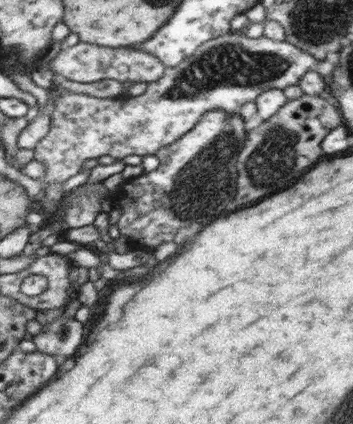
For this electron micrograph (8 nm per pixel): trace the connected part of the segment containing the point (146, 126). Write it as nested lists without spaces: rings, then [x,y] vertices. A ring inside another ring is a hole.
[[[223,34],[205,42],[194,53],[174,67],[165,67],[163,74],[157,80],[148,82],[143,94],[127,99],[117,100],[91,96],[89,92],[77,93],[69,89],[61,89],[61,95],[55,93],[55,111],[51,120],[51,130],[46,138],[34,149],[35,160],[43,163],[46,173],[39,179],[42,193],[49,183],[69,180],[81,172],[87,160],[98,159],[101,156],[111,156],[113,159],[123,159],[125,156],[155,155],[165,146],[172,145],[183,134],[193,128],[193,125],[209,110],[225,110],[227,114],[238,114],[239,108],[245,102],[254,102],[269,89],[286,89],[295,86],[299,78],[306,72],[316,68],[316,60],[299,50],[289,42],[265,38],[248,38],[242,34]]]

